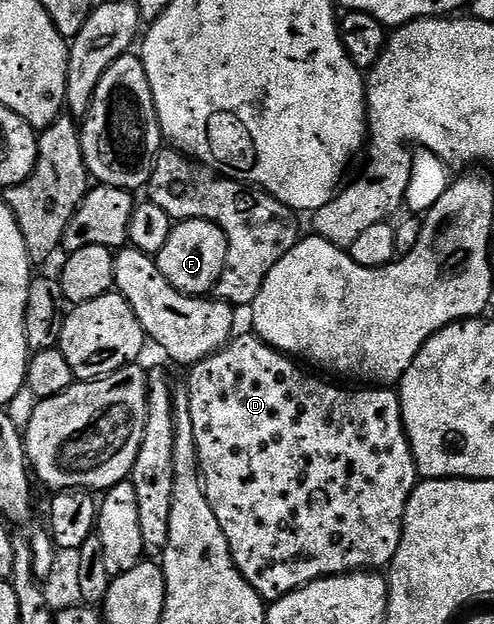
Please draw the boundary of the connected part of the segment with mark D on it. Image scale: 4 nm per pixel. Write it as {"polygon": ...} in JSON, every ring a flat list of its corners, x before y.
{"polygon":[[254,333,247,334,237,334,227,347,195,364,191,368,192,376,186,384,204,492,210,501,210,509,214,509,214,517,218,517,218,525,222,525,222,533,226,533,226,541,230,545,230,553,236,562,236,568,265,601,281,599,294,593,299,587,305,587,331,575,387,568,394,555,398,553,398,545,402,541,406,505,418,482,414,453,402,421,399,394,395,390,375,385,367,389,356,389,360,391,347,391,344,387,323,383,322,380,307,375,303,371,305,368,295,358,274,350,270,344,262,342]]}

